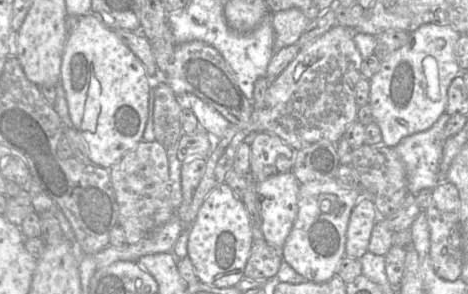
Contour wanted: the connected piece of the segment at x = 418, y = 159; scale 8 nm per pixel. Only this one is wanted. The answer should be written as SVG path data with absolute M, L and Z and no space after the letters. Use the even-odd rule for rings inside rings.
M442 113L429 129L406 136L393 147L405 165L409 193L416 195L422 189L434 189L439 184L438 171L446 141L444 128L449 118L450 115Z

